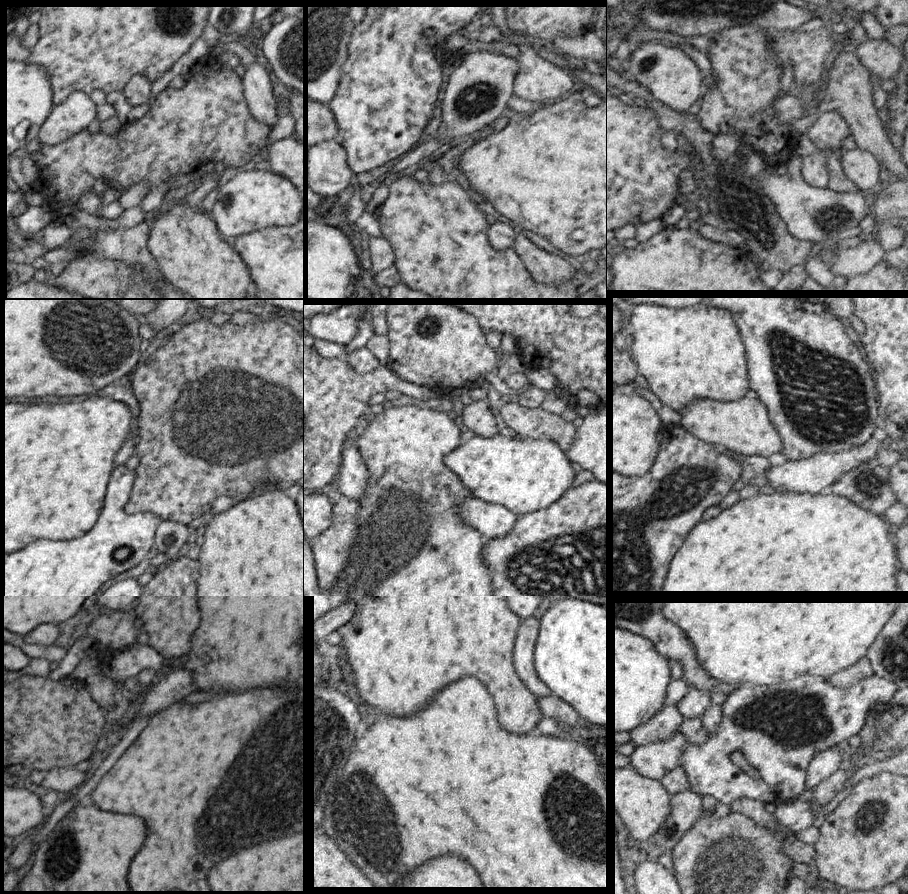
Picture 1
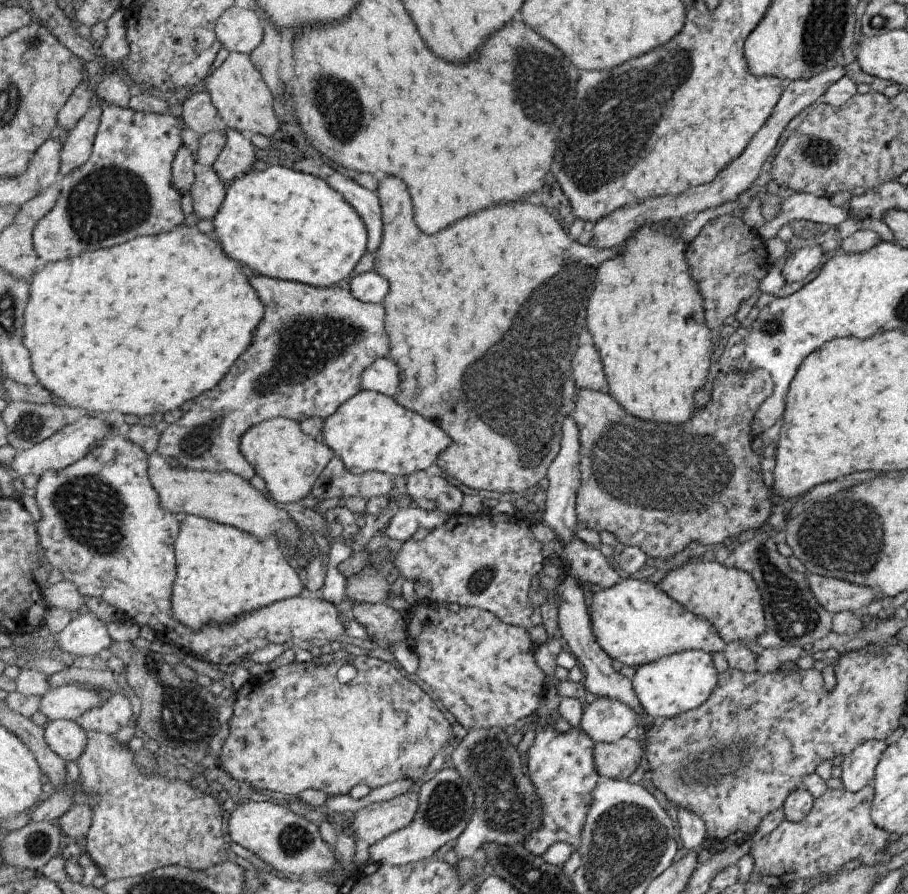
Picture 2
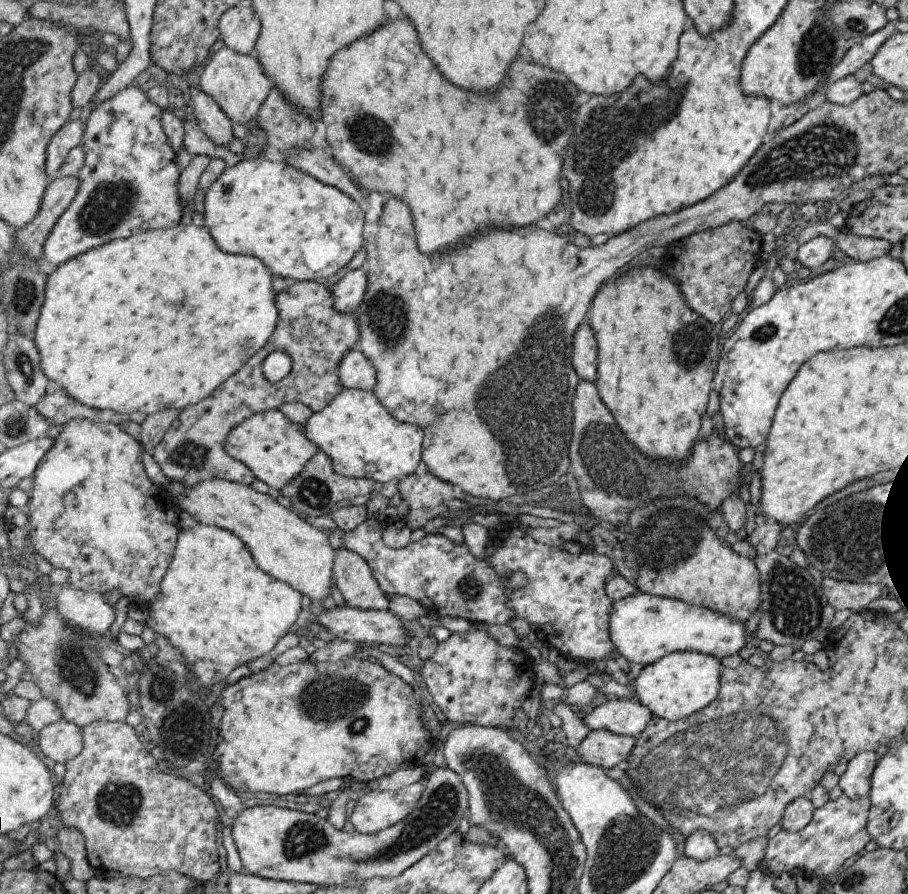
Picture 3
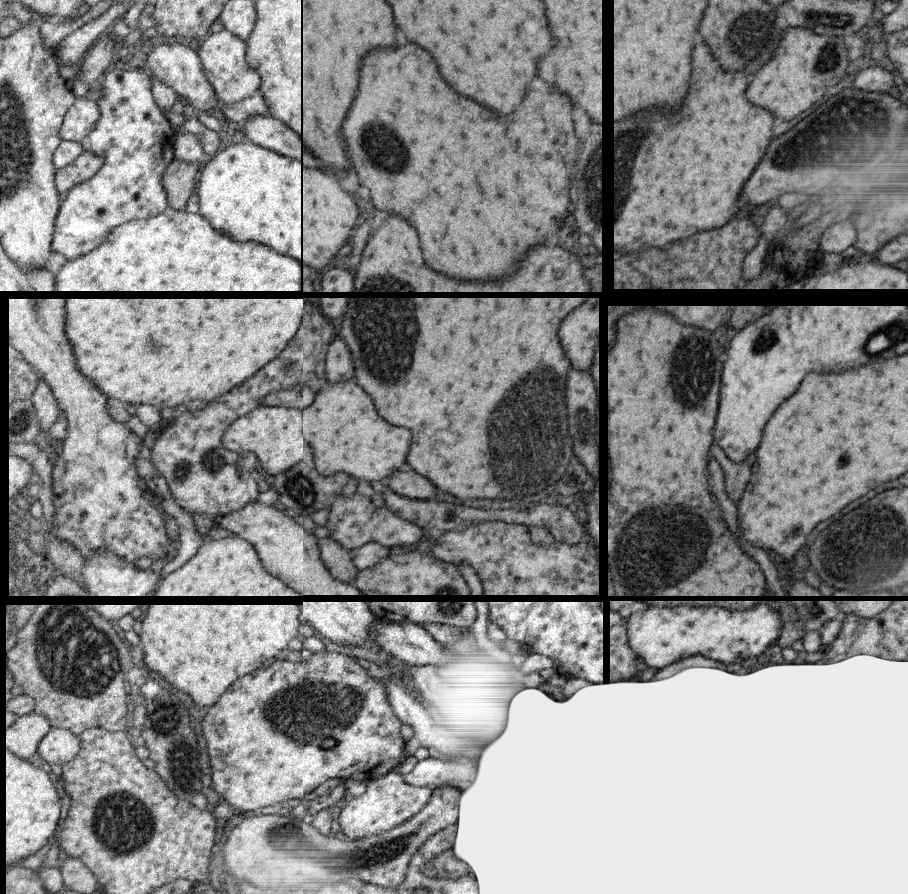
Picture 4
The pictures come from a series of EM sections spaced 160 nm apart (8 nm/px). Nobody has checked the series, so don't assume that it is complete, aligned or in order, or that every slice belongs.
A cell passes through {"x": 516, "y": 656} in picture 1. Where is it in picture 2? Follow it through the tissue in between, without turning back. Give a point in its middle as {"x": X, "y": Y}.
{"x": 367, "y": 202}

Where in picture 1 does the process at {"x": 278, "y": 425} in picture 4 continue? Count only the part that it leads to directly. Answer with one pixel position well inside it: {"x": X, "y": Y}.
{"x": 618, "y": 431}

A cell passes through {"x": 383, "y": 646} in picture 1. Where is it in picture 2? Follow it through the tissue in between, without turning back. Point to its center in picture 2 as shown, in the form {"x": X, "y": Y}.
{"x": 486, "y": 333}

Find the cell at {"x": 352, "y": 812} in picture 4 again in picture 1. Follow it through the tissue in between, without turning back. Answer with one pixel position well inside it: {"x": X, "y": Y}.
{"x": 535, "y": 79}

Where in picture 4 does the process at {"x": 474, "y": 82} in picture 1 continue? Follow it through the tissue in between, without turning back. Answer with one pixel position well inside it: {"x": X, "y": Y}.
{"x": 271, "y": 851}

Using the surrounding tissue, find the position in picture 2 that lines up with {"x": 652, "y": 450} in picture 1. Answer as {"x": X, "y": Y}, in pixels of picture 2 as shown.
{"x": 263, "y": 450}

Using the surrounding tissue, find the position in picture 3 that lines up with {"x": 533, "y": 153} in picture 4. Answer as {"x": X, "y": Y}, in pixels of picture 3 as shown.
{"x": 537, "y": 159}

